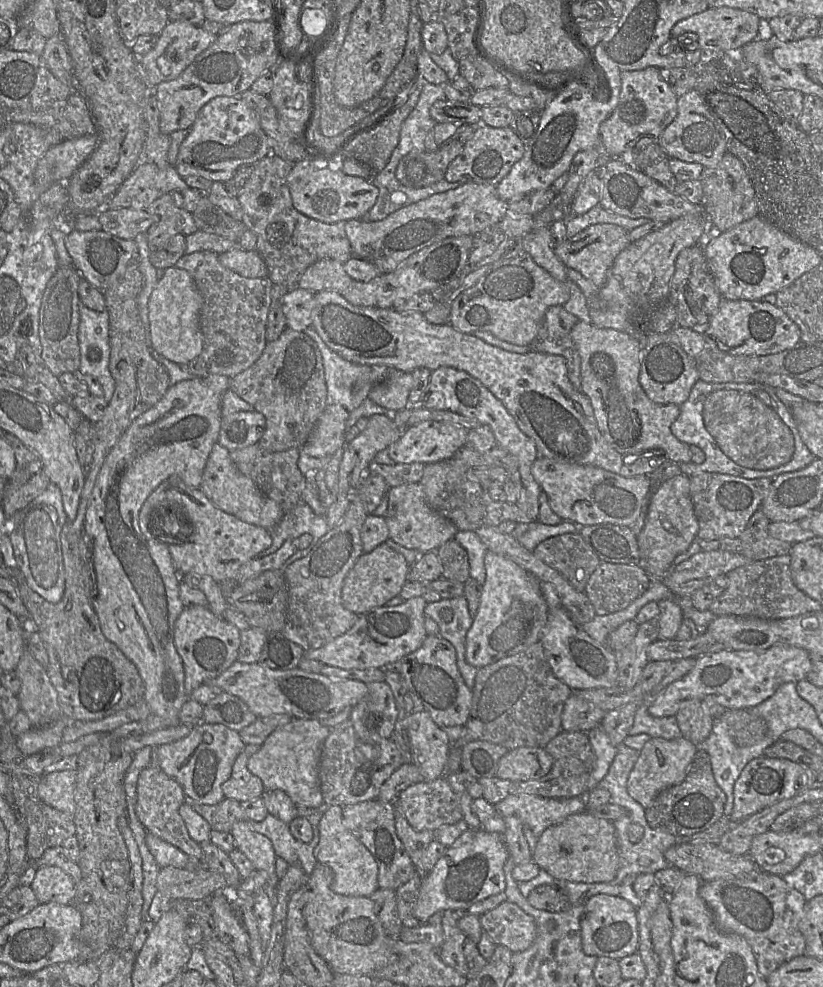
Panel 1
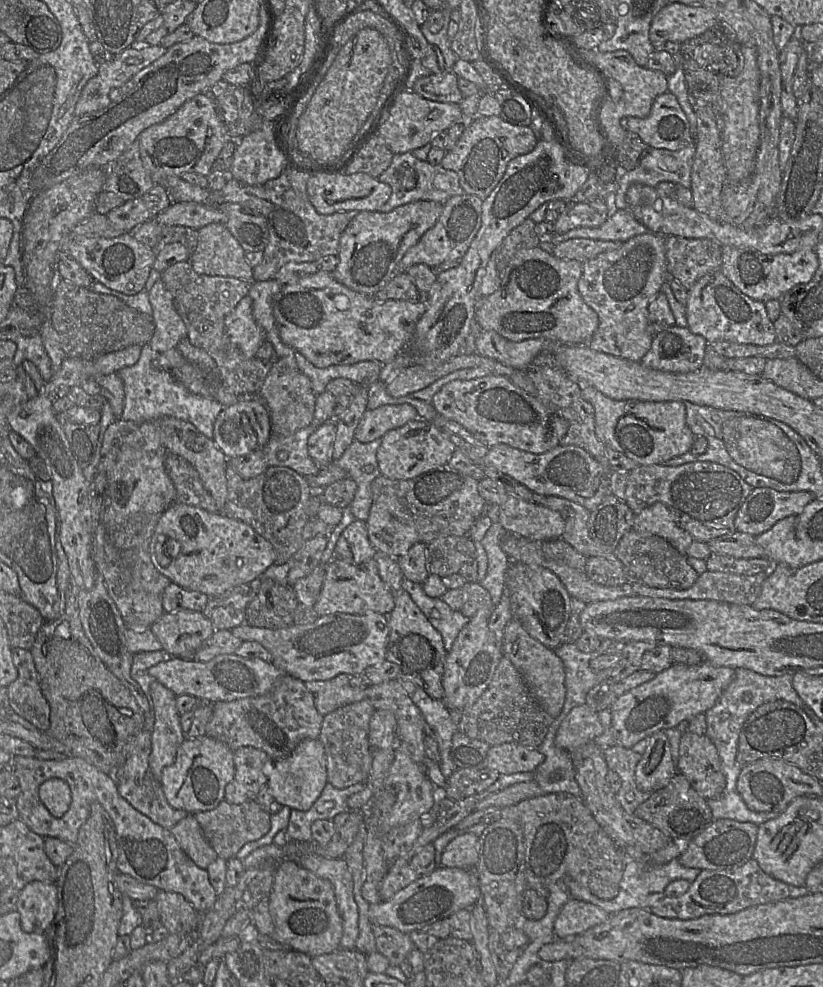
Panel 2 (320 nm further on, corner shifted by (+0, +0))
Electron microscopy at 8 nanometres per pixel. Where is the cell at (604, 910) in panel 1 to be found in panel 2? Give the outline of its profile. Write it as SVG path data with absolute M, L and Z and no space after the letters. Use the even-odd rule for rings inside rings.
M571 898L565 903L554 922L558 939L571 938L604 923L610 914L600 907Z

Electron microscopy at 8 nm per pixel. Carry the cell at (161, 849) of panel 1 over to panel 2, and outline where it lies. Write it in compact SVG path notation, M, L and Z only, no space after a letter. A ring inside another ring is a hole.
M14 756L12 757L9 768L18 778L21 787L21 792L16 798L19 813L18 818L33 832L42 837L55 837L74 845L77 841L80 827L90 815L91 805L94 802L98 802L109 814L114 824L118 846L116 866L119 873L130 875L138 881L157 887L159 890L180 893L200 914L208 912L214 906L218 895L210 883L207 870L198 867L189 856L184 853L170 830L153 822L149 817L136 810L119 794L117 783L113 775L108 775L83 758L74 756L67 756L62 760L40 760L36 757ZM51 778L63 779L68 783L71 790L72 801L70 807L68 811L59 818L51 815L40 800L38 793L40 785Z

